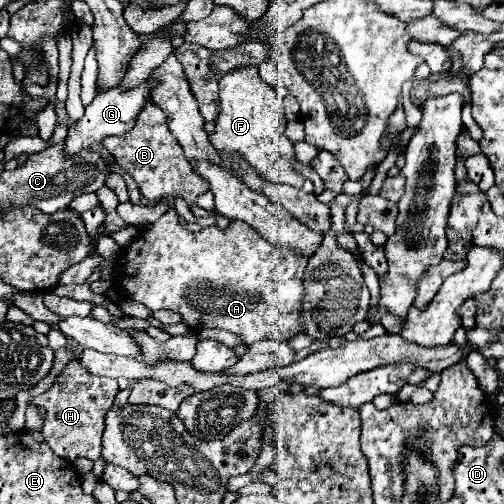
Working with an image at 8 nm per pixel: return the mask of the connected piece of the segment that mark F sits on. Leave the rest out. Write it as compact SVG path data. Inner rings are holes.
M250 65L232 69L220 79L220 115L214 135L210 135L210 143L224 155L238 151L268 181L288 183L300 189L304 177L298 175L288 163L294 157L294 147L292 141L284 135L284 129L286 115L282 101L278 99L274 87L260 79L258 67Z

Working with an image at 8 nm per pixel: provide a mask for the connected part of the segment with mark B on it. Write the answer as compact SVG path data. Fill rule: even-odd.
M148 103L148 105L142 109L142 113L138 115L138 119L136 119L136 123L134 123L134 129L130 129L130 131L124 133L124 135L106 137L106 139L102 141L102 145L116 157L116 163L136 181L136 185L140 187L140 191L142 191L142 195L144 195L146 201L156 201L156 199L160 199L160 197L168 197L168 195L170 195L170 197L182 197L182 199L188 203L188 207L194 207L196 201L198 201L198 197L208 191L208 183L204 183L204 179L200 179L200 177L192 171L192 165L184 159L184 149L182 149L182 145L176 141L176 137L174 137L172 131L168 129L168 117L166 117L166 113L164 113L158 105L154 105L154 103Z

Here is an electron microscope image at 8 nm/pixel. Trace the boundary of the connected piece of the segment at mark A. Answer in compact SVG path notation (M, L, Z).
M162 215L156 223L152 223L152 227L148 231L142 231L140 237L136 237L124 251L122 257L118 259L116 267L118 267L118 279L120 279L120 287L122 291L132 299L138 301L142 305L146 305L150 311L156 309L170 309L176 311L184 317L184 323L194 329L194 331L202 331L202 329L224 329L230 331L234 335L240 335L244 339L246 345L250 345L252 341L260 341L260 339L278 339L278 341L288 341L292 335L300 333L300 299L302 299L302 275L306 269L308 257L300 253L300 249L296 247L280 247L280 245L272 245L272 241L268 241L266 237L262 237L260 233L256 233L256 229L252 229L248 223L244 221L232 221L230 227L226 231L220 231L216 225L212 227L204 227L200 233L192 233L186 227L180 227L176 215Z

